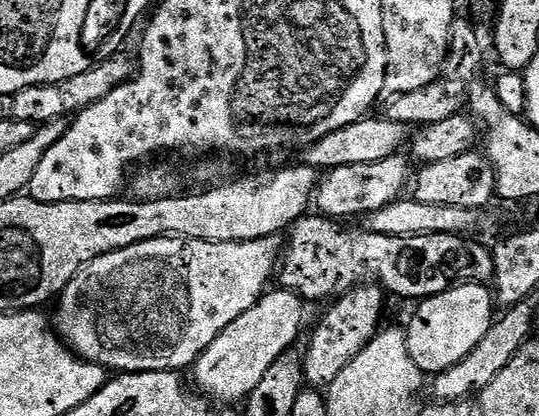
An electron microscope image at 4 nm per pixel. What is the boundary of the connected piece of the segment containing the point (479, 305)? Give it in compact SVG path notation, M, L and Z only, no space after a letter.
M459 283L454 289L448 289L434 297L424 298L418 305L421 306L414 311L413 318L410 319L405 329L405 338L407 351L411 359L415 359L415 367L419 367L426 375L436 375L444 369L455 367L455 363L467 359L467 355L471 355L471 351L479 347L483 335L487 335L487 331L493 326L495 320L494 294L481 283Z

